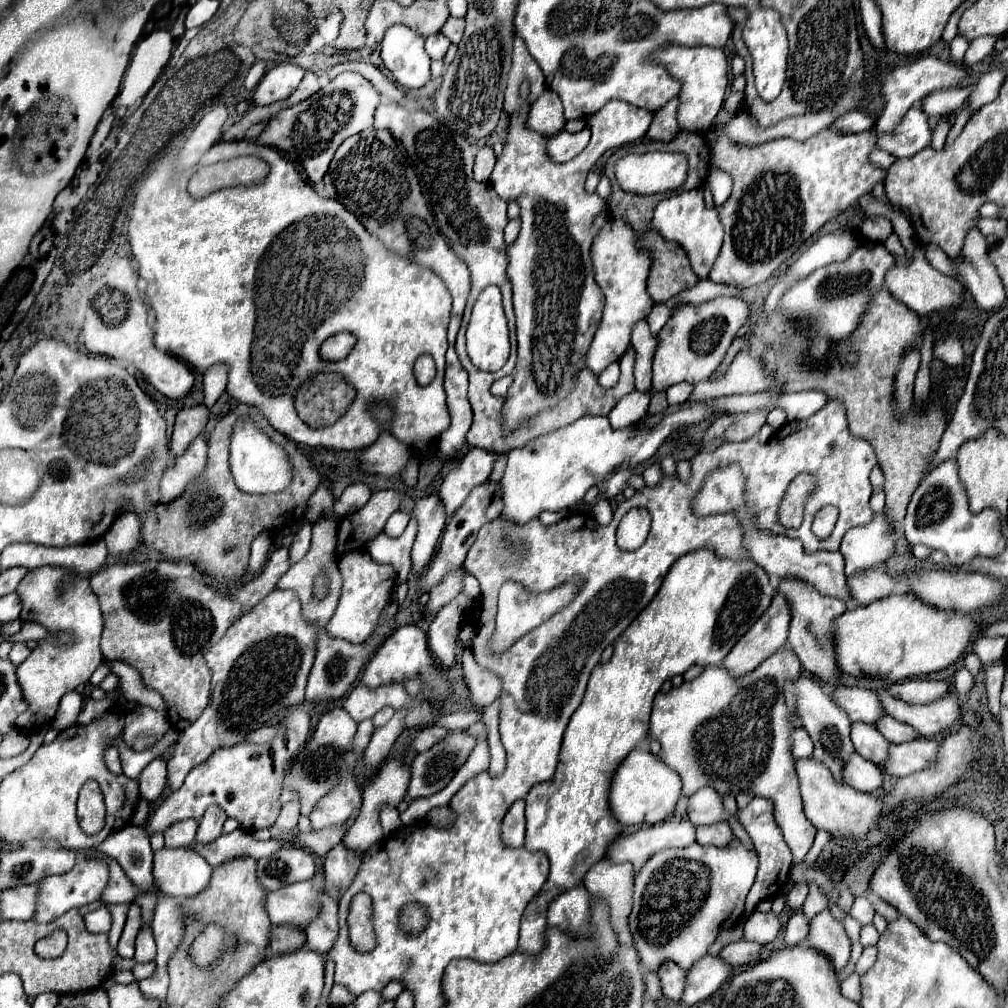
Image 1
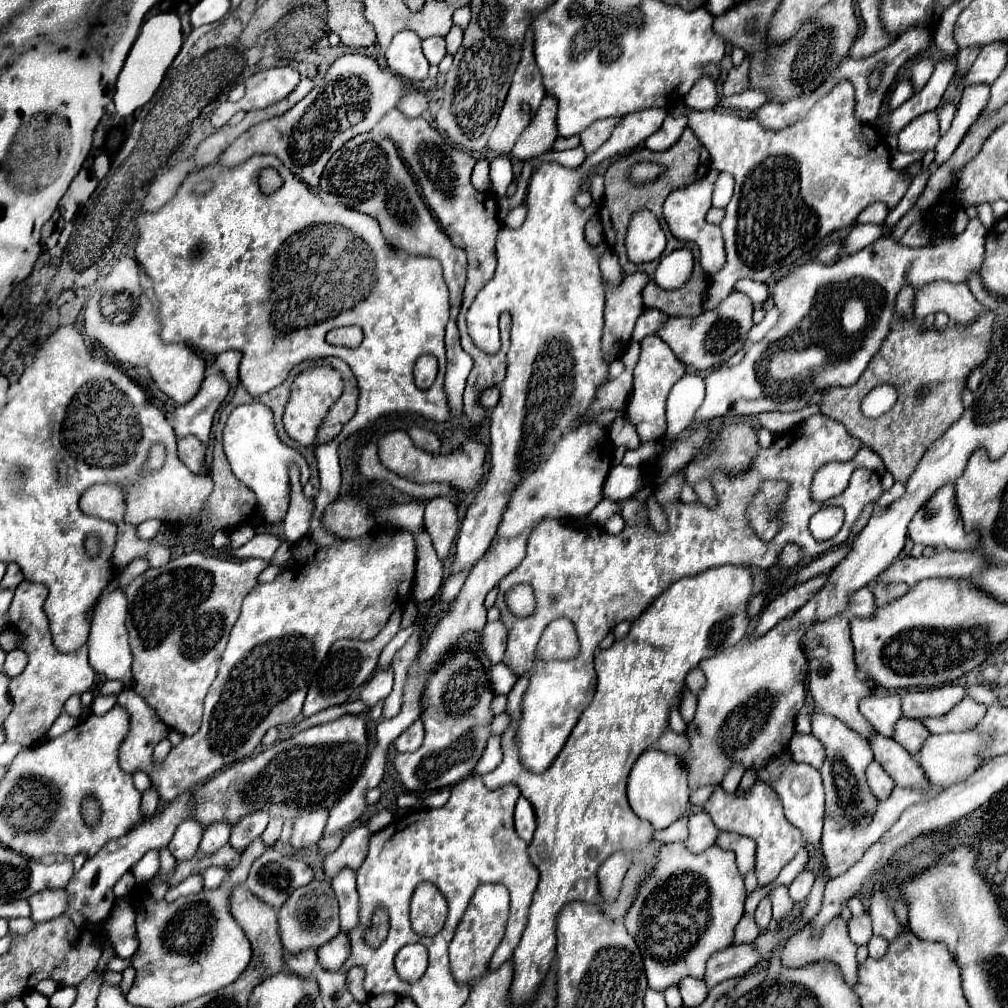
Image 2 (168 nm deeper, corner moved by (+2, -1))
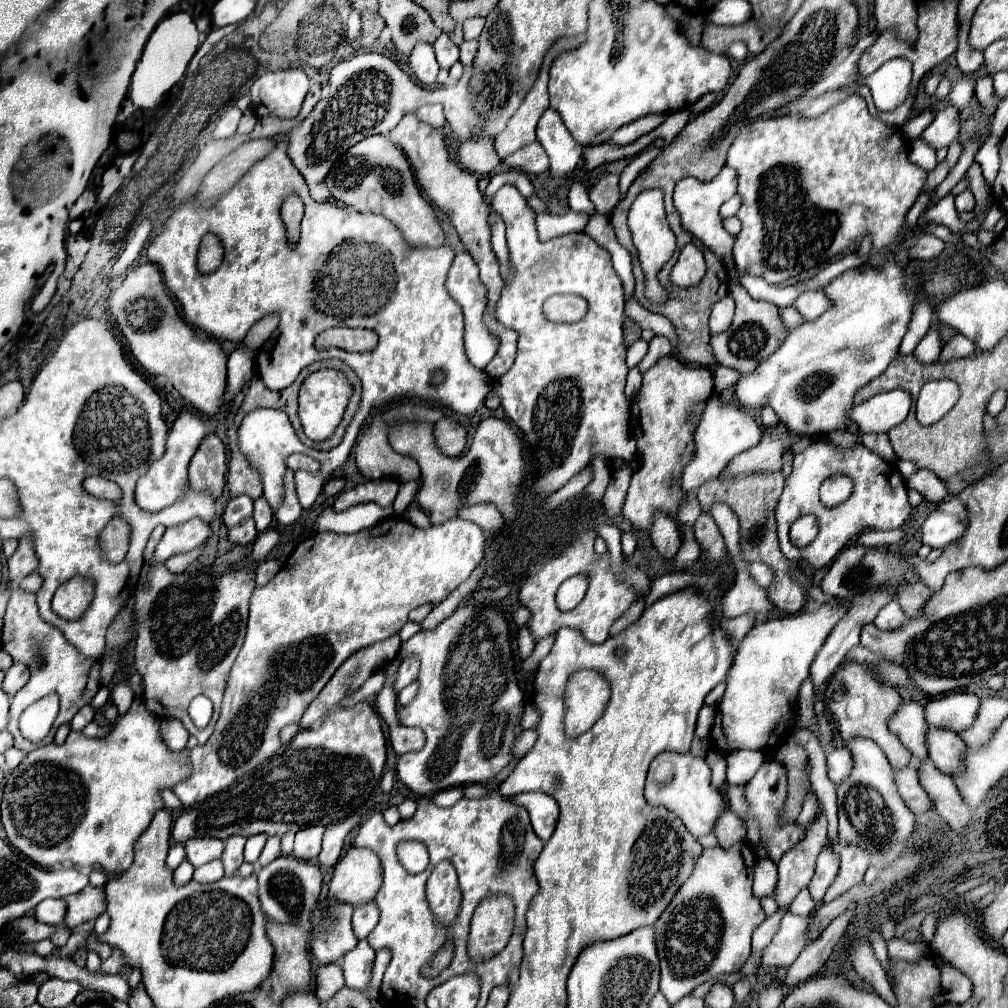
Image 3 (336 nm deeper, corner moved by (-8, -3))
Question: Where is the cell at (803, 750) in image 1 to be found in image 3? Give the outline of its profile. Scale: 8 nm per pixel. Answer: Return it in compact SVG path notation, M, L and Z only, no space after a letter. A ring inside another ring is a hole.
M835 746L825 752L827 756L827 774L833 784L841 784L851 772L851 752L845 746Z

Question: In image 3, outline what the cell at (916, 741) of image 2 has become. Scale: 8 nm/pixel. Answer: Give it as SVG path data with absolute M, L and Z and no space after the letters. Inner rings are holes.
M929 728L925 742L931 762L945 774L951 774L951 768L959 764L959 756L963 756L963 748L967 748L953 730L943 728Z

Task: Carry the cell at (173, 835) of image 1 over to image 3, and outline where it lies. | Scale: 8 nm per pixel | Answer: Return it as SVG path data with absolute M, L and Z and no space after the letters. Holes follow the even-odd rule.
M205 836L205 838L191 838L183 846L185 846L185 852L187 852L187 860L195 868L199 868L199 866L219 858L221 852L223 852L223 840L209 838L209 836Z

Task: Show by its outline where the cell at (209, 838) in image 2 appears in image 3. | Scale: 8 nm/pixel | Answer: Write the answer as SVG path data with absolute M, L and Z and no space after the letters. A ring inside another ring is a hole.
M231 836L225 840L225 850L221 854L221 862L225 866L227 876L233 876L237 872L239 864L243 864L243 846L245 846L243 836Z

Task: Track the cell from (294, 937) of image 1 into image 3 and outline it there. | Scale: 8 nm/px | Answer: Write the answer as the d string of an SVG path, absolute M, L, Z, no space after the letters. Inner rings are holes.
M325 964L325 966L317 968L317 972L315 972L315 994L319 996L319 1000L323 1004L343 986L345 986L345 980L343 980L343 972L341 972L339 964Z

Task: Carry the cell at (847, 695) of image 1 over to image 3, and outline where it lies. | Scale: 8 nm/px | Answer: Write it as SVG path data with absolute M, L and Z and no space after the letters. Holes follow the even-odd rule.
M903 702L899 710L889 718L889 730L903 742L913 756L927 760L927 748L923 748L923 732L927 732L923 720L923 706L919 702Z

